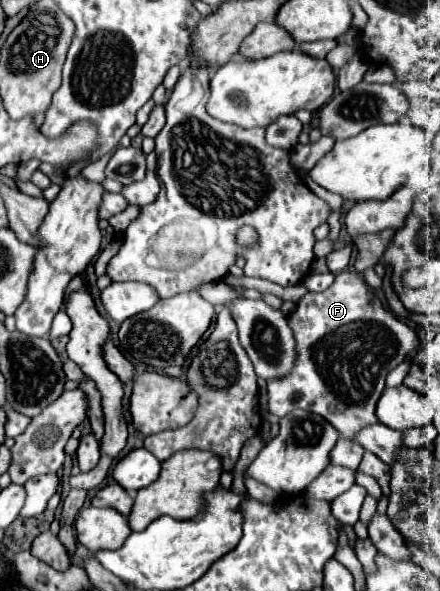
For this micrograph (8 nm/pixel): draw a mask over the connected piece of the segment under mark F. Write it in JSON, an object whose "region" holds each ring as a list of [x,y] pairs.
{"region":[[[356,271],[338,273],[332,287],[322,293],[306,293],[286,319],[296,341],[296,361],[288,375],[270,379],[270,413],[284,417],[294,409],[306,409],[322,415],[340,433],[340,439],[356,439],[356,433],[364,427],[378,423],[376,403],[386,387],[386,375],[420,347],[418,335],[404,321],[384,309],[382,301],[370,291]]]}

